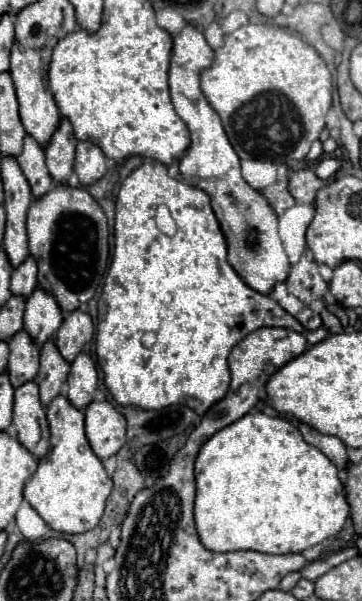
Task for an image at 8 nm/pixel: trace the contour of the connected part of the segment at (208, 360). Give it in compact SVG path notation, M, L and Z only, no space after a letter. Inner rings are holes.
M148 160L136 168L118 192L114 248L98 300L97 321L97 364L104 370L108 392L120 406L160 410L182 402L200 416L228 392L228 354L246 334L262 326L304 330L274 298L250 290L238 278L226 262L226 240L210 208L208 194L170 178L166 166L158 160ZM150 334L154 334L154 342L148 340Z

